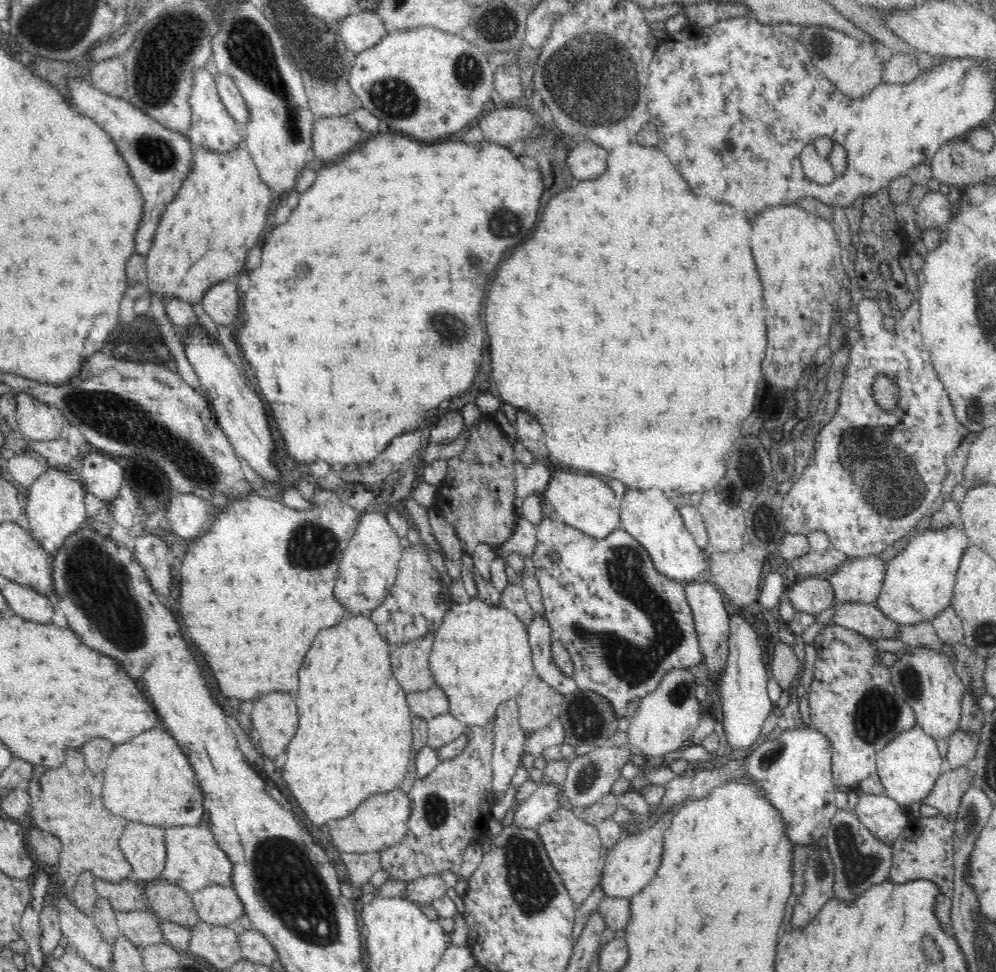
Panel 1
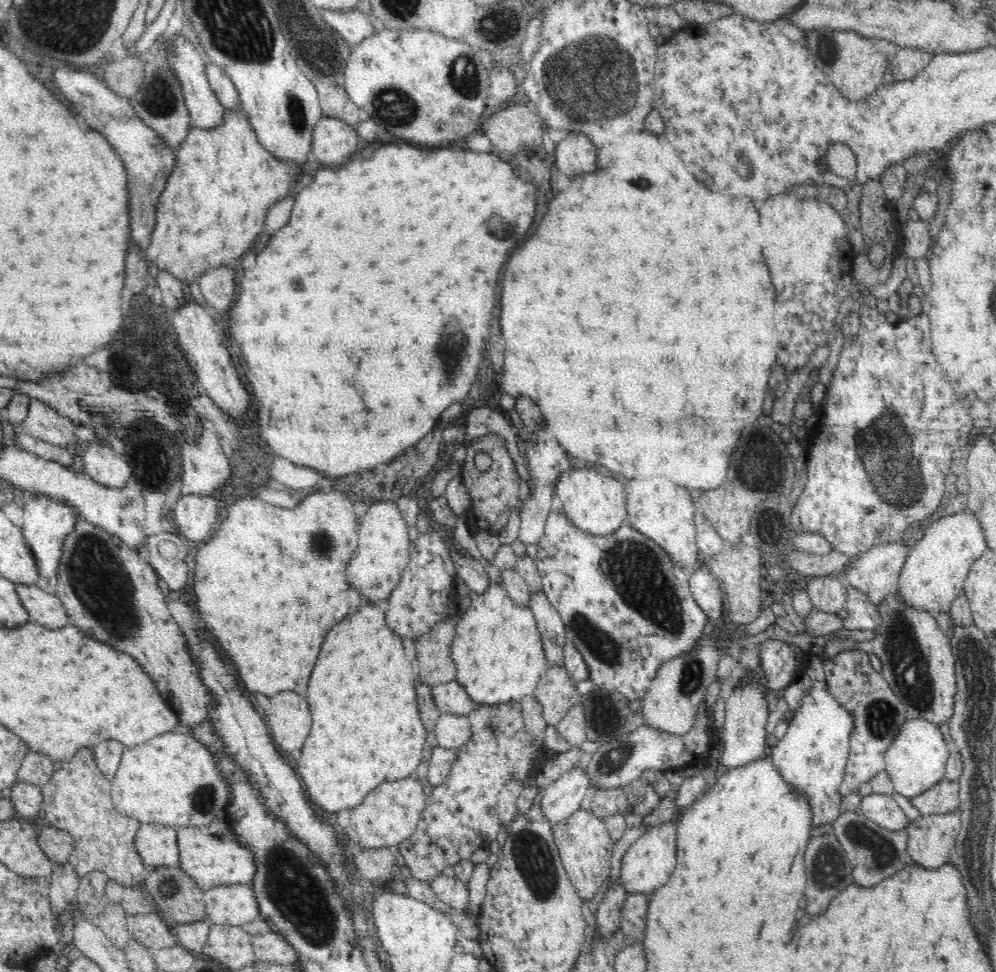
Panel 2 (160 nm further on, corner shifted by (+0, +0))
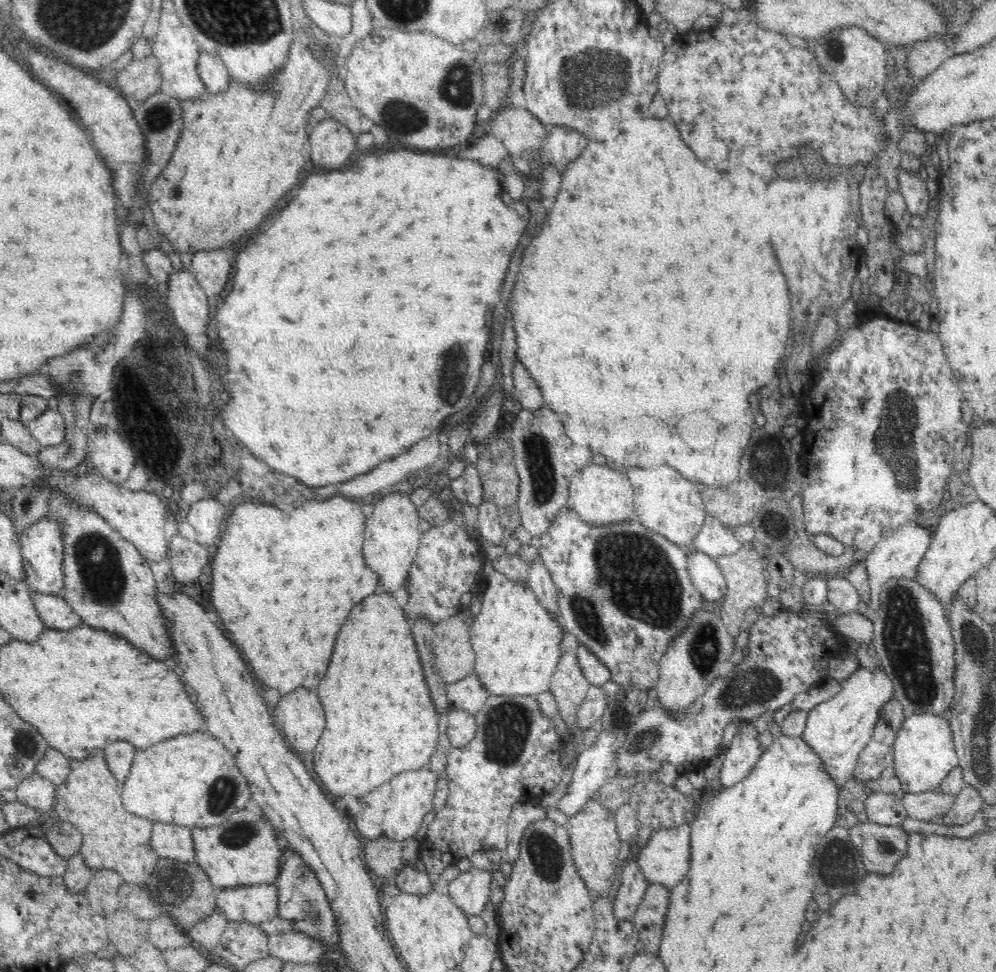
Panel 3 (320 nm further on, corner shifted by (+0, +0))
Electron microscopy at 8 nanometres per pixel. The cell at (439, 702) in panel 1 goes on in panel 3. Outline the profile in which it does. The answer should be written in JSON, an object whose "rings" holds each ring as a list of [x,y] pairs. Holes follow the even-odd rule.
{"rings":[[[476,674],[467,676],[456,684],[448,684],[446,690],[451,708],[464,710],[472,715],[484,708],[485,702],[491,696],[486,694],[486,689]]]}

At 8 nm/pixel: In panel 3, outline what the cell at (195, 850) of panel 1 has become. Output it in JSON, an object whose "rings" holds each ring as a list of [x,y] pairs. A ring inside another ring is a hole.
{"rings":[[[264,811],[254,812],[238,812],[232,818],[228,818],[224,822],[224,826],[216,826],[216,828],[194,828],[192,830],[192,839],[195,846],[196,862],[206,871],[208,879],[212,881],[215,888],[230,888],[230,886],[248,886],[253,884],[272,884],[276,880],[276,876],[280,874],[280,856],[283,854],[283,840],[280,835],[276,836],[276,832],[272,832],[272,824]]]}

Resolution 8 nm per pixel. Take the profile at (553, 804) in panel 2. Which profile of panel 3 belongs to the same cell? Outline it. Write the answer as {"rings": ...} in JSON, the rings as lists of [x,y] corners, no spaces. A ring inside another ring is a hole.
{"rings":[[[602,731],[592,746],[582,746],[582,752],[577,755],[576,764],[573,768],[572,781],[568,784],[567,793],[561,798],[557,807],[560,811],[568,817],[576,814],[588,801],[592,800],[592,797],[610,777],[618,774],[616,749],[620,748],[622,742],[621,733],[609,734]]]}

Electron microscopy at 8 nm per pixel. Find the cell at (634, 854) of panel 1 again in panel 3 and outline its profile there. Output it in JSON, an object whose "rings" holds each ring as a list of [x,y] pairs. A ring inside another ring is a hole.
{"rings":[[[689,825],[654,829],[648,843],[640,850],[636,863],[648,884],[676,886],[690,868]]]}

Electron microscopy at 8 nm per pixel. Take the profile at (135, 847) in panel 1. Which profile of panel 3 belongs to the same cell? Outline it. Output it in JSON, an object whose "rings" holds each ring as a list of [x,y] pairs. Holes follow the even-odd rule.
{"rings":[[[154,824],[152,848],[162,860],[172,859],[180,862],[196,861],[192,830],[172,824]]]}

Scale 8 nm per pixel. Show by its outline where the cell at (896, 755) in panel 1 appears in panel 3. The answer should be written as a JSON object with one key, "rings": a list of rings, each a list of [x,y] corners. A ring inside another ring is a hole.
{"rings":[[[909,714],[904,720],[894,744],[893,765],[904,793],[923,793],[939,788],[952,769],[959,767],[951,725],[936,714]]]}

